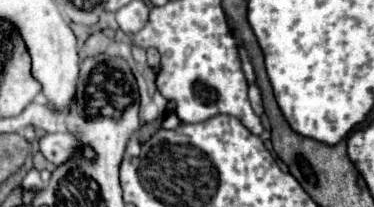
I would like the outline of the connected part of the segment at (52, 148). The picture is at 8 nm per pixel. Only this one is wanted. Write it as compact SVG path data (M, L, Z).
M68 131L62 133L52 133L52 135L42 135L38 139L38 147L40 153L54 165L62 165L64 161L68 161L68 157L74 153L76 147L80 147L80 143L76 141L76 137Z

